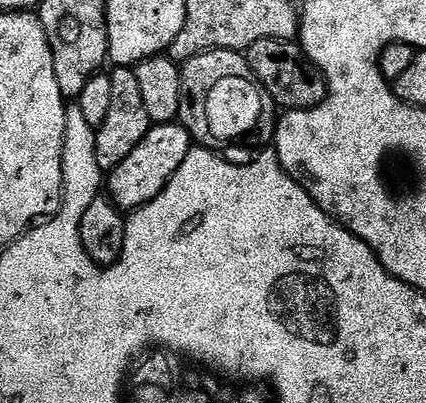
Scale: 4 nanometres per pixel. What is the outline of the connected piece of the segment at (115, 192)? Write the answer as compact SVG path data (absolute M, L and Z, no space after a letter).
M180 122L172 124L155 124L148 130L144 142L120 162L120 166L109 169L110 192L109 199L113 200L117 208L123 210L137 210L145 204L151 204L156 197L168 186L172 174L180 170L184 158L188 158L192 141L188 130Z

